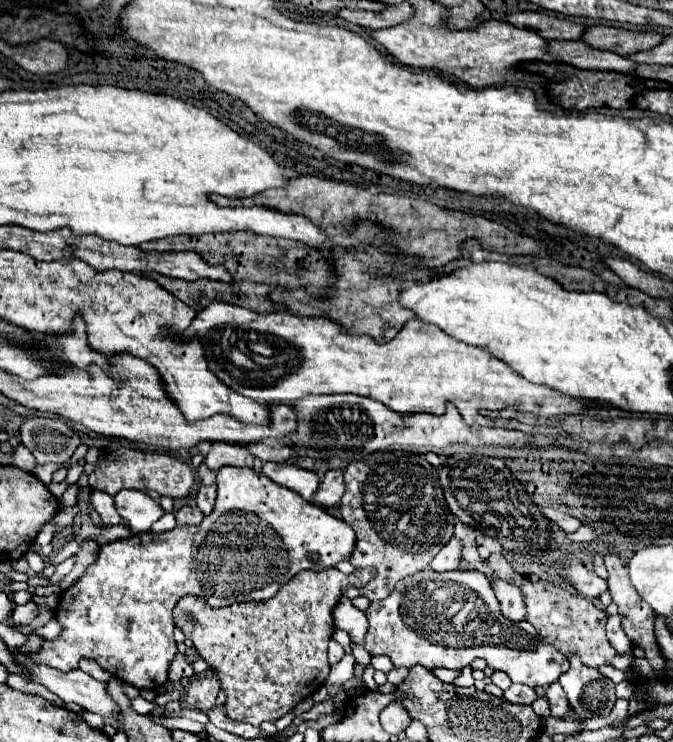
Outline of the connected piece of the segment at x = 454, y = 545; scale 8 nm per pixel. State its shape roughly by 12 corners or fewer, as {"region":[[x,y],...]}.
{"region":[[451,539],[431,561],[433,571],[453,571],[463,543]]}

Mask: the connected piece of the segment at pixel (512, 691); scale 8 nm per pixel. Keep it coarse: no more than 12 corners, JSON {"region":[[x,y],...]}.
{"region":[[511,685],[503,693],[507,701],[531,705],[537,699],[527,685]]}

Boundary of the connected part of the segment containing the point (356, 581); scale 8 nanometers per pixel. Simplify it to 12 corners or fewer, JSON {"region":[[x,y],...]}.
{"region":[[301,571],[267,601],[175,625],[227,697],[273,723],[323,685],[341,589],[375,575]]}

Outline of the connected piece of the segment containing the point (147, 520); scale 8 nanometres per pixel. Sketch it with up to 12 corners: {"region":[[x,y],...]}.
{"region":[[123,489],[115,499],[133,533],[149,531],[163,507],[143,491]]}

